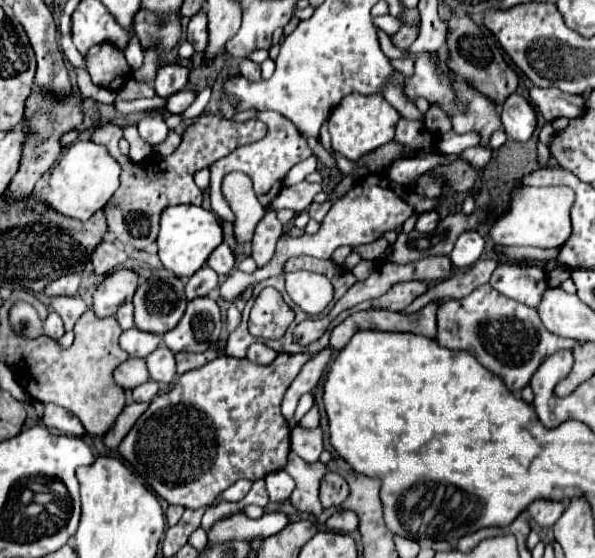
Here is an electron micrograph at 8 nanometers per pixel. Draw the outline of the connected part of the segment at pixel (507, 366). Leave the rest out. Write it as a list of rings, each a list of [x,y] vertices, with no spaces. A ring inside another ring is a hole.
[[[484,284],[484,286],[476,288],[476,290],[474,290],[470,296],[466,296],[466,298],[460,298],[460,300],[448,300],[448,302],[442,302],[442,304],[440,304],[440,308],[438,308],[438,338],[436,338],[436,340],[438,340],[440,346],[444,346],[444,348],[448,348],[448,350],[466,350],[466,352],[470,352],[472,356],[476,356],[476,360],[478,360],[482,366],[488,366],[488,370],[490,370],[492,374],[500,376],[502,382],[506,384],[506,388],[508,388],[510,392],[514,392],[514,394],[518,394],[524,386],[528,386],[530,378],[534,376],[534,372],[538,370],[538,366],[540,366],[548,356],[552,356],[552,354],[556,354],[556,352],[560,352],[560,350],[572,348],[574,344],[578,344],[578,342],[574,342],[574,340],[564,340],[562,336],[556,336],[556,334],[548,332],[548,330],[544,328],[544,324],[542,324],[538,312],[536,312],[536,308],[530,308],[530,306],[526,306],[526,304],[520,304],[520,302],[516,302],[516,300],[510,300],[510,298],[502,296],[502,294],[496,292],[490,284]]]

